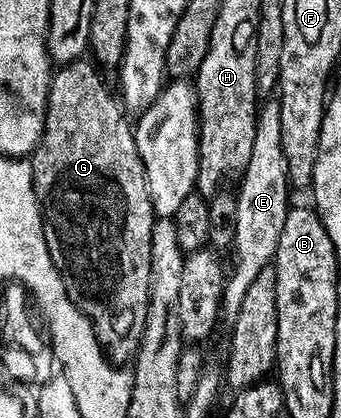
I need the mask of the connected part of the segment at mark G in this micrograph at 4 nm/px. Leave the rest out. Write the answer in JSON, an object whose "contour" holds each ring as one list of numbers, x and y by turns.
{"contour":[[79,57,72,63,63,63,53,72,50,81,50,92,46,102,46,116,44,117,44,129,38,142,38,146,32,152,29,160,34,178,34,192,38,198,38,205,42,209,42,221,44,224,44,237,48,245,48,253,56,265,56,269,62,274,62,284,76,309,80,309,83,315,94,325,98,336,98,342,102,344,107,356,115,364,126,365,135,358,140,342,140,332,146,326,146,314,150,304,150,274,152,273,152,229,154,228,155,214,150,190,146,184,146,170,140,161,140,153,136,149,134,140,134,128,131,120,126,120,124,108,117,98,110,96,108,88,102,84,99,68,93,62]]}

